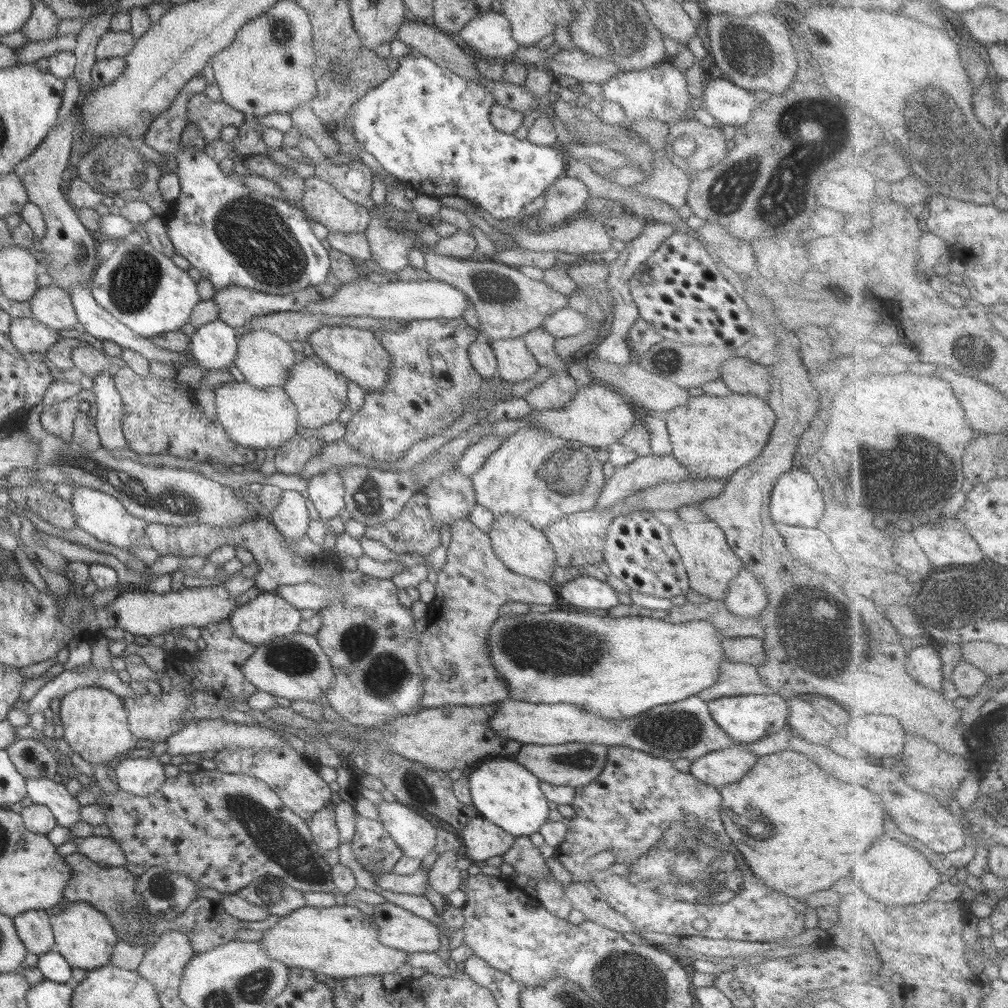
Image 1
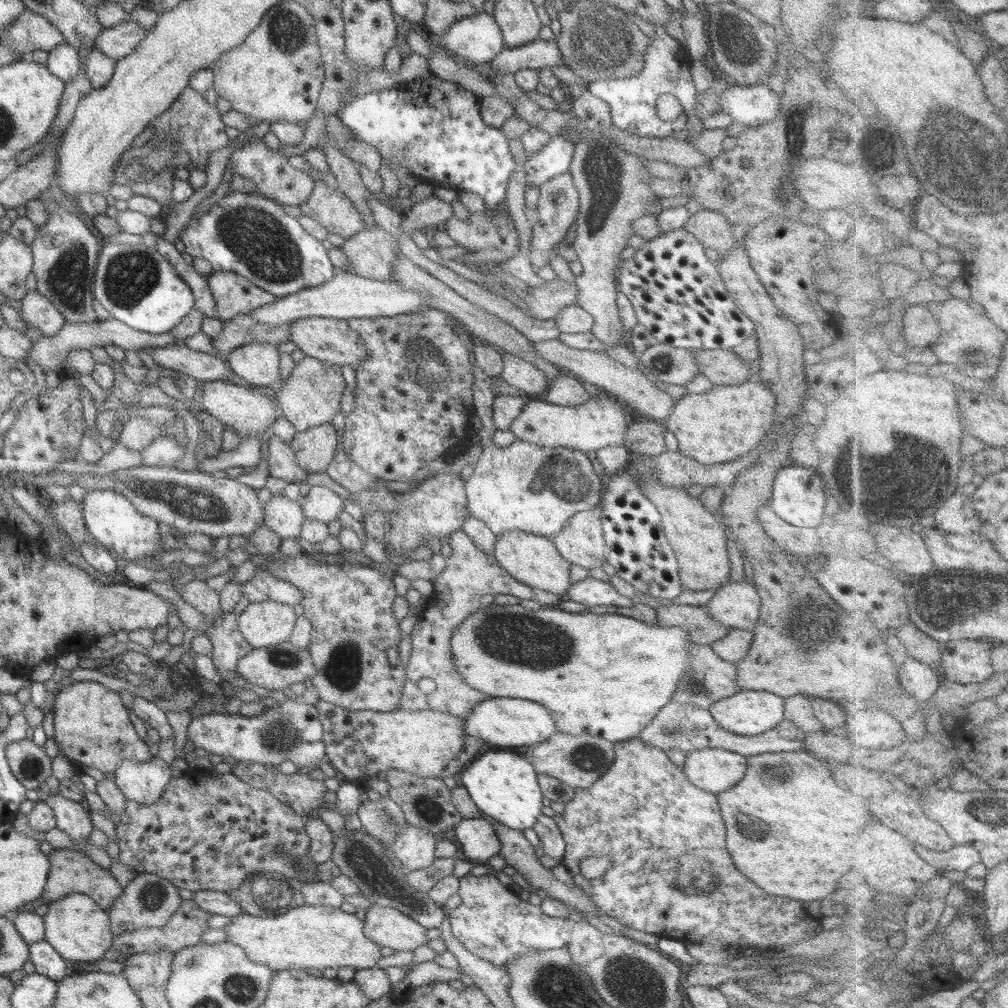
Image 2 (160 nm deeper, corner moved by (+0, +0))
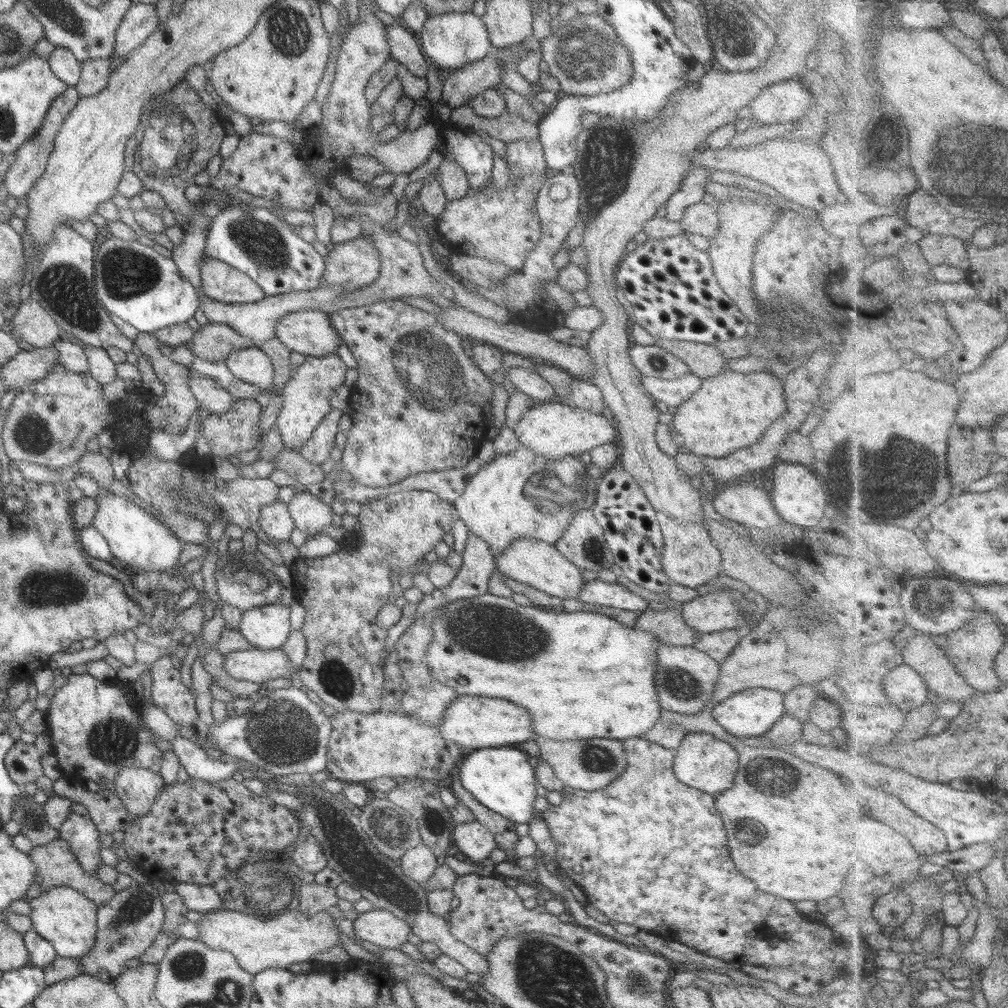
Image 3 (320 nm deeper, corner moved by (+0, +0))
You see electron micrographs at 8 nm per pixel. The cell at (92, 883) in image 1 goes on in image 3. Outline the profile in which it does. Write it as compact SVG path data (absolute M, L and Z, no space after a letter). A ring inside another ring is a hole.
M62 838L54 839L46 844L34 847L28 854L32 862L36 863L38 870L36 882L44 891L52 887L67 886L68 888L77 890L80 894L84 894L84 896L87 896L97 905L109 903L112 897L117 893L114 891L113 885L104 884L98 876L90 876L77 861L69 844Z

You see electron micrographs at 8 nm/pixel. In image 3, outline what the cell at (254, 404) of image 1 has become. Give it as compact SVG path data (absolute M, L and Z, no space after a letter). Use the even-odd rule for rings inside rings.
M188 369L188 386L203 408L208 408L212 413L223 413L236 402L236 398L224 390L217 380Z

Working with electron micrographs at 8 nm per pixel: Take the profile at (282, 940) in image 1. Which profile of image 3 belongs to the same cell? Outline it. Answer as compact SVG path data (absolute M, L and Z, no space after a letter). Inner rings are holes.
M278 908L270 920L258 920L248 912L214 910L206 912L197 923L200 935L196 941L212 950L228 952L238 961L238 965L252 975L266 969L288 969L292 964L308 962L315 965L315 958L326 954L333 947L341 946L340 931L335 925L334 916L326 911L316 916L307 916L300 911L290 912Z

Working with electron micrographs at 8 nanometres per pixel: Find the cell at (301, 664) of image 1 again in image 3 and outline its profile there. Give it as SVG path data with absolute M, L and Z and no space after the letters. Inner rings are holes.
M239 648L237 651L230 651L223 660L223 670L236 680L257 682L262 686L268 680L290 678L295 672L282 648Z

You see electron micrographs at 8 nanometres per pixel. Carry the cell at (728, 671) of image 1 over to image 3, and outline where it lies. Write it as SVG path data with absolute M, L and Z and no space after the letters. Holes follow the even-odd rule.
M660 645L656 649L655 684L660 706L681 715L705 713L720 674L720 662L693 646Z

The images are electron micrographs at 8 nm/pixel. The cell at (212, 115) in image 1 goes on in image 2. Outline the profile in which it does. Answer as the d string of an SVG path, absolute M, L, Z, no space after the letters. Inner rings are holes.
M190 86L176 98L171 108L159 117L153 118L149 122L150 125L155 128L151 139L148 139L142 147L130 146L126 152L128 156L134 156L134 174L141 174L141 176L150 174L150 180L128 179L126 186L129 186L135 195L153 198L168 207L174 204L172 198L174 170L178 166L186 169L205 169L210 153L228 146L231 139L224 131L226 125L221 121L220 111L215 106L211 107L204 95Z

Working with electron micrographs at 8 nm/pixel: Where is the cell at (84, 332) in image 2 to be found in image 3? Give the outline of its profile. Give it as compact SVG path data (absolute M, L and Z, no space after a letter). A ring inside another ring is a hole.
M53 345L21 350L4 365L3 379L8 390L14 390L44 378L52 366L59 363Z

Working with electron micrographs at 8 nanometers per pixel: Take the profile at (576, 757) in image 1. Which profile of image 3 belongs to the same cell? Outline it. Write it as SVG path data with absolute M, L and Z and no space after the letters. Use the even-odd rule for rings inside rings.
M536 736L534 739L539 746L539 758L550 764L555 775L566 787L586 792L602 790L614 782L627 767L623 741L609 738L556 741L543 736Z

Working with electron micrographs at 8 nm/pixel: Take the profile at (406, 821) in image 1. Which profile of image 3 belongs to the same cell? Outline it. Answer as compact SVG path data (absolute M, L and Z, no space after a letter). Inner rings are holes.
M421 842L418 846L409 848L398 860L398 863L408 878L424 886L439 867L436 858L432 849Z

